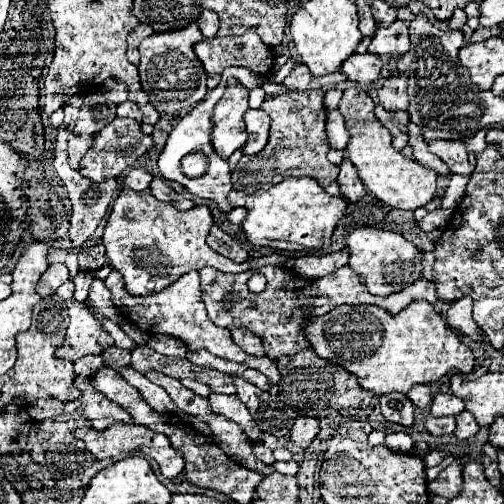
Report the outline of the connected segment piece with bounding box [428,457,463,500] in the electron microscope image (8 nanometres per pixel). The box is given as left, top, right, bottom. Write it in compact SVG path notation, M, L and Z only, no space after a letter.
M456 457L446 469L440 471L438 479L428 484L428 490L434 495L443 496L450 500L459 495L462 484L462 465L460 465L460 459Z

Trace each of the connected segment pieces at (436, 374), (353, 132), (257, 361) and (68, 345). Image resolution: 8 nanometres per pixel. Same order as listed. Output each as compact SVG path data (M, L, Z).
M424 299L390 315L376 305L342 305L308 323L308 341L318 357L358 377L362 389L376 395L408 393L416 383L436 383L448 371L470 373L474 355Z
M350 87L344 91L338 109L344 115L346 129L350 133L350 141L346 145L346 157L358 169L358 177L362 179L366 189L374 193L382 203L394 209L414 211L418 207L424 207L434 197L438 173L434 169L422 167L416 161L406 159L404 155L400 155L400 151L392 147L390 131L374 115L372 97L360 87Z
M112 269L112 273L104 279L106 287L112 291L112 301L118 307L118 311L122 315L126 315L138 329L148 331L148 333L164 333L164 335L172 335L184 341L184 345L188 347L188 351L200 351L206 349L216 357L224 357L236 363L244 363L250 369L264 374L271 382L272 389L277 388L280 381L280 373L277 368L277 363L266 356L257 357L244 353L242 349L238 349L238 345L232 341L230 331L216 327L204 309L204 301L200 295L200 279L198 273L186 273L184 277L180 277L174 285L168 285L168 289L160 291L160 293L152 293L146 297L134 297L124 289L124 281L120 277L118 271Z
M68 299L66 305L70 315L70 325L64 347L56 351L56 357L76 361L84 355L100 355L104 349L114 345L112 337L104 331L100 323L96 323L96 317L90 315L86 303Z

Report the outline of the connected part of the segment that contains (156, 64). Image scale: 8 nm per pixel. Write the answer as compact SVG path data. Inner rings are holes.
M196 23L178 29L178 31L166 31L166 33L154 33L148 39L144 39L138 47L140 51L140 81L142 89L148 93L150 103L160 113L172 113L176 111L190 111L196 103L200 103L206 95L206 71L202 69L200 59L194 53L194 43L198 43L202 37Z

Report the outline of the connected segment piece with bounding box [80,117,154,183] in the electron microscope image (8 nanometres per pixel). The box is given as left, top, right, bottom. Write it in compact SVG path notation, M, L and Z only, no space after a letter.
M116 117L112 123L108 123L108 127L104 127L94 137L94 145L88 149L88 153L80 161L80 175L94 183L102 183L104 179L118 177L130 163L134 163L138 157L148 153L152 147L154 147L152 135L144 135L140 125L134 119Z

